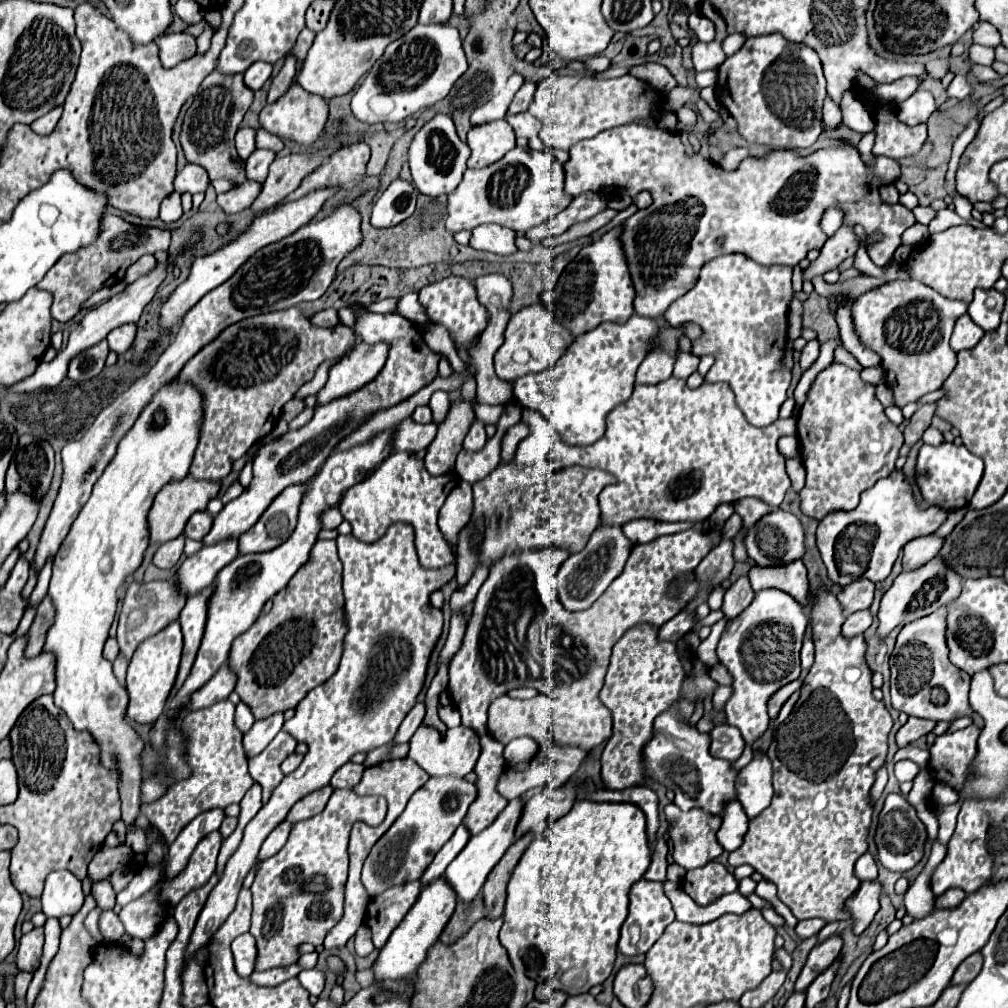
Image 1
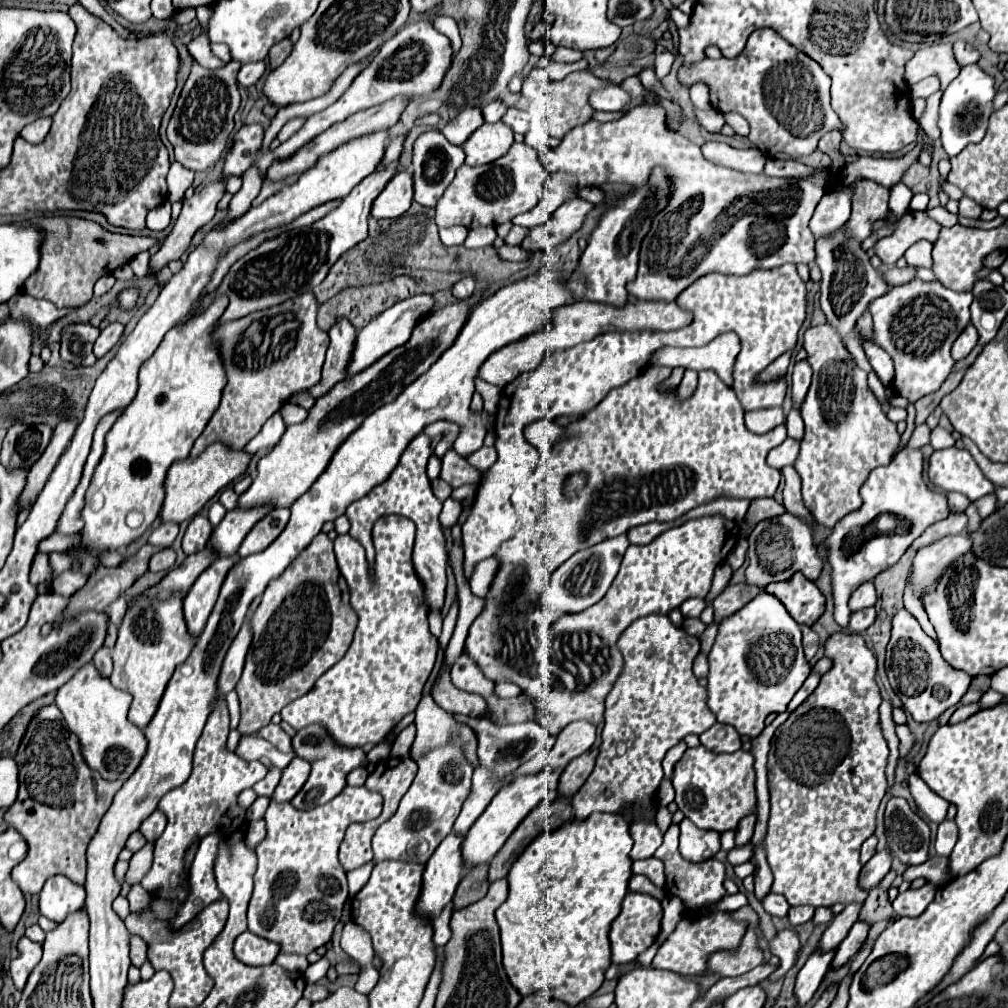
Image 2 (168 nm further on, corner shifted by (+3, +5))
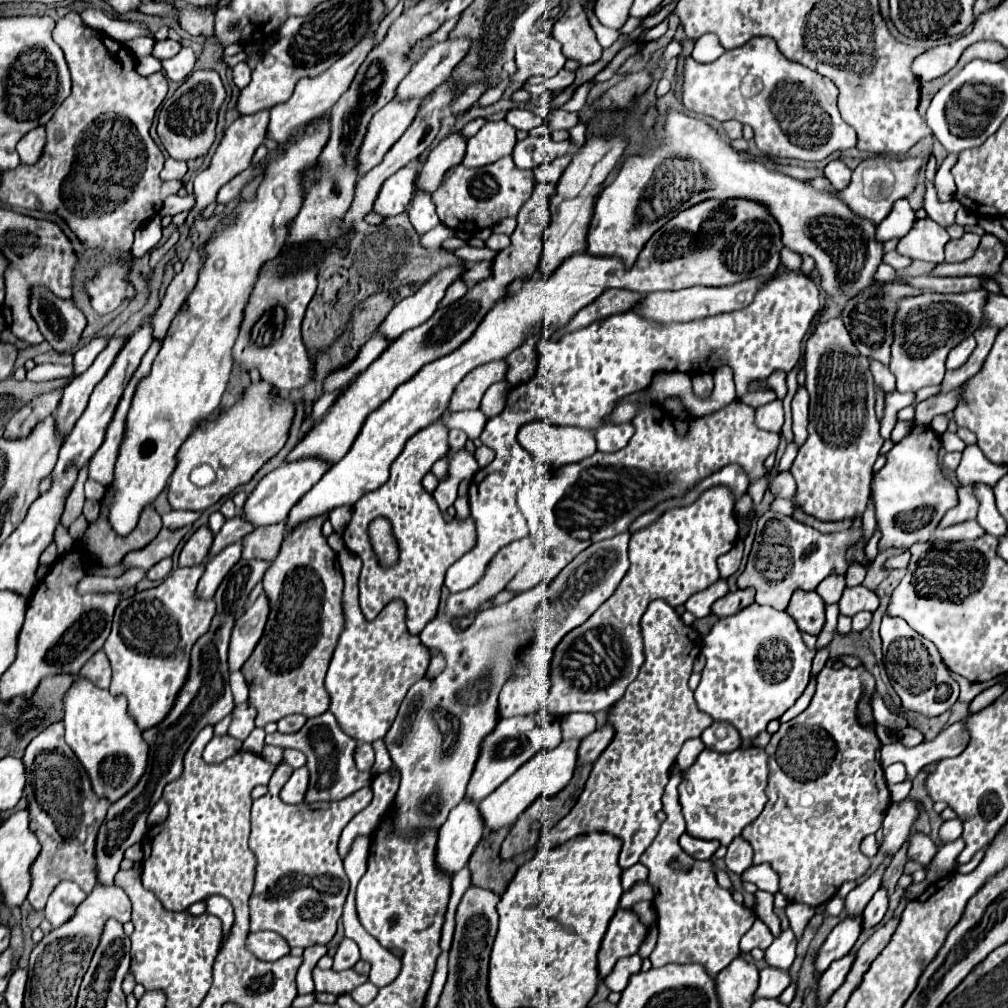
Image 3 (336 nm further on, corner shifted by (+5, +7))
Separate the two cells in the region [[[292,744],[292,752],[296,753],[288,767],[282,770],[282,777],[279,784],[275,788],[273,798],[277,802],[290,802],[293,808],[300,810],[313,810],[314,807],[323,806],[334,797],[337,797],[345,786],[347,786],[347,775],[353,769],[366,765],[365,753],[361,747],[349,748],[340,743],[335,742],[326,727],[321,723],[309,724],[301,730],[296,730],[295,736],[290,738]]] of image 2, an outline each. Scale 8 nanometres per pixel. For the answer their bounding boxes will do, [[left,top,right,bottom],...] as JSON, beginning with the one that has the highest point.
[[290,723,366,810],[273,757,311,802]]

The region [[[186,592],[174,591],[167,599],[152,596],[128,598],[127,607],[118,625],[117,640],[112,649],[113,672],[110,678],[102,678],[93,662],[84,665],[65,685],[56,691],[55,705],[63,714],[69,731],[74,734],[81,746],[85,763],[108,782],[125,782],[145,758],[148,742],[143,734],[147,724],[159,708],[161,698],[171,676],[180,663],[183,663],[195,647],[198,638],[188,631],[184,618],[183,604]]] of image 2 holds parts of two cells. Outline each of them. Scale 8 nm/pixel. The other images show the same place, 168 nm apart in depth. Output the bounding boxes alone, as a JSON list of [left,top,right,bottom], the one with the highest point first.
[[109,591,198,730],[54,662,148,782]]

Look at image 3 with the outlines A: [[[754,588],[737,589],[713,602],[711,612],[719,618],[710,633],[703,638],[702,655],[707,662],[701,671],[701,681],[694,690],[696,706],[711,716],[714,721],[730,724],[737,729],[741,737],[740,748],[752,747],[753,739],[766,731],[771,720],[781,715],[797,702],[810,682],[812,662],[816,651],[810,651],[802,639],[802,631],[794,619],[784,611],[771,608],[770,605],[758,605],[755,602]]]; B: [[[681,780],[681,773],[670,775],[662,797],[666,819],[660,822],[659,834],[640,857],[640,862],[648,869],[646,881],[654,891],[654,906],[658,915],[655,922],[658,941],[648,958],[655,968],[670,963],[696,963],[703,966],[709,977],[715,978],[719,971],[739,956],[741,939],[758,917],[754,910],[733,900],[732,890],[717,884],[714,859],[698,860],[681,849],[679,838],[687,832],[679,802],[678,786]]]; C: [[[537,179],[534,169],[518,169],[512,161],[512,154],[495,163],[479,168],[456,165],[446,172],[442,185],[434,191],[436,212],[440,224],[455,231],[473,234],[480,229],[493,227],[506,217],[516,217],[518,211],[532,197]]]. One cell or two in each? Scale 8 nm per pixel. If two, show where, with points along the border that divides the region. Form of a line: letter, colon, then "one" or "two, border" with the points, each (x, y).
A: two, border (754, 602), (733, 614), (719, 618)
B: one
C: one

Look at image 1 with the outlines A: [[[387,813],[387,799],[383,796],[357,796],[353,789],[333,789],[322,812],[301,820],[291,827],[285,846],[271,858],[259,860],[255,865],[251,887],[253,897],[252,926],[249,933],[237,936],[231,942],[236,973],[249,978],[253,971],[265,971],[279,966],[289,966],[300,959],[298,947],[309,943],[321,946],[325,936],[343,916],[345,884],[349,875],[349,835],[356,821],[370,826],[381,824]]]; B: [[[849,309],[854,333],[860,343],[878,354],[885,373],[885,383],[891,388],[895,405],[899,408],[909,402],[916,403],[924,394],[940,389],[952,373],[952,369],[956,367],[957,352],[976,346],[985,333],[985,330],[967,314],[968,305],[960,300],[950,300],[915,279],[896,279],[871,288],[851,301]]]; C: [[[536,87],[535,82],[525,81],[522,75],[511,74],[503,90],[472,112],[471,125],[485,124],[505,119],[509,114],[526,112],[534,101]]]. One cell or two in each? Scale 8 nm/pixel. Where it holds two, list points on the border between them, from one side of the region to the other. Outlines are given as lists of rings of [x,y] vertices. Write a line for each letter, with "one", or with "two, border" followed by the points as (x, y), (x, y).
A: two, border (249, 932), (254, 938), (256, 948), (254, 970)
B: two, border (966, 314), (963, 313), (953, 323), (950, 334), (948, 342), (956, 353)
C: two, border (524, 80), (513, 96), (507, 114)

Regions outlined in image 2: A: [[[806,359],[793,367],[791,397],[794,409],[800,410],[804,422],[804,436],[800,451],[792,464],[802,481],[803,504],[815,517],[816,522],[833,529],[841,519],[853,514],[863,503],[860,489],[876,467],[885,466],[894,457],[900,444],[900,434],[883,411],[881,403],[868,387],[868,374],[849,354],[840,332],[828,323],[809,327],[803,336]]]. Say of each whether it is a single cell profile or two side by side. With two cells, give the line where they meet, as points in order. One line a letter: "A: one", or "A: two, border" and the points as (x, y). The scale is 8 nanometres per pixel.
A: two, border (806, 357), (811, 370), (811, 381), (800, 410)

